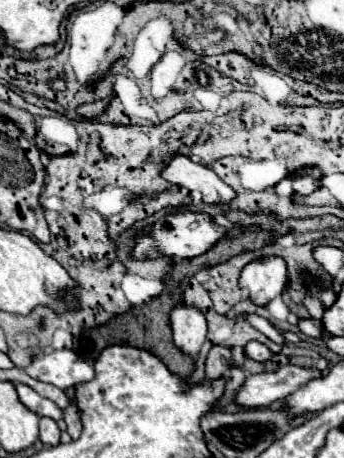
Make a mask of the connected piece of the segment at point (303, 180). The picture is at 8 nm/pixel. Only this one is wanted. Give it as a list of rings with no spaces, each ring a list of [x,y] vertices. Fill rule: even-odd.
[[[299,176],[293,180],[293,192],[299,196],[309,196],[315,190],[317,182],[319,180],[315,176]]]

